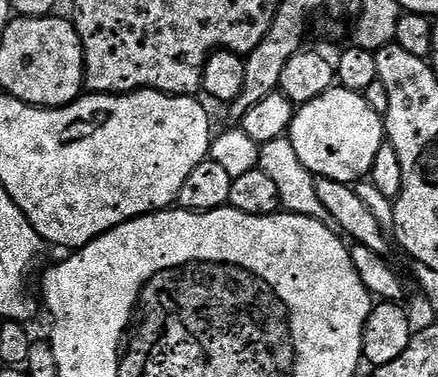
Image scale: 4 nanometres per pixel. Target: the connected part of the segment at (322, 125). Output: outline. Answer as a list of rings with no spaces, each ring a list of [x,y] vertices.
[[[333,87],[297,108],[290,140],[298,159],[313,175],[352,185],[369,176],[375,155],[386,144],[384,118],[366,103],[363,93]]]

